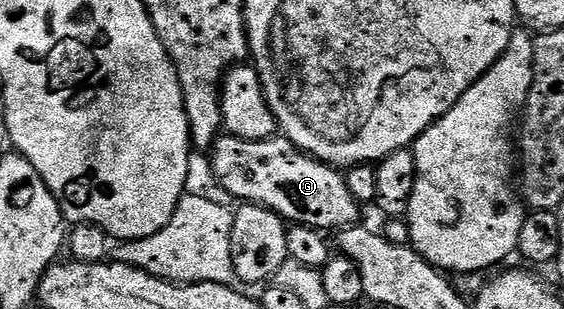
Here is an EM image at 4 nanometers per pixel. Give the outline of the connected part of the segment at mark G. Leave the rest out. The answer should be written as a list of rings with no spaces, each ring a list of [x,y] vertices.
[[[232,135],[218,136],[217,140],[213,142],[213,148],[211,150],[211,156],[213,156],[213,173],[217,176],[217,181],[230,193],[233,197],[238,197],[238,202],[248,203],[251,205],[261,205],[265,209],[275,211],[279,216],[286,221],[286,223],[292,223],[295,225],[310,225],[313,229],[319,229],[322,231],[340,231],[347,229],[358,224],[357,221],[361,217],[361,209],[363,209],[362,202],[358,201],[357,197],[353,194],[353,189],[349,186],[346,174],[342,172],[340,168],[327,165],[323,161],[317,160],[316,157],[310,157],[308,153],[303,152],[297,146],[292,145],[283,135],[274,135],[263,139],[262,141],[244,141],[241,137],[235,137]]]

